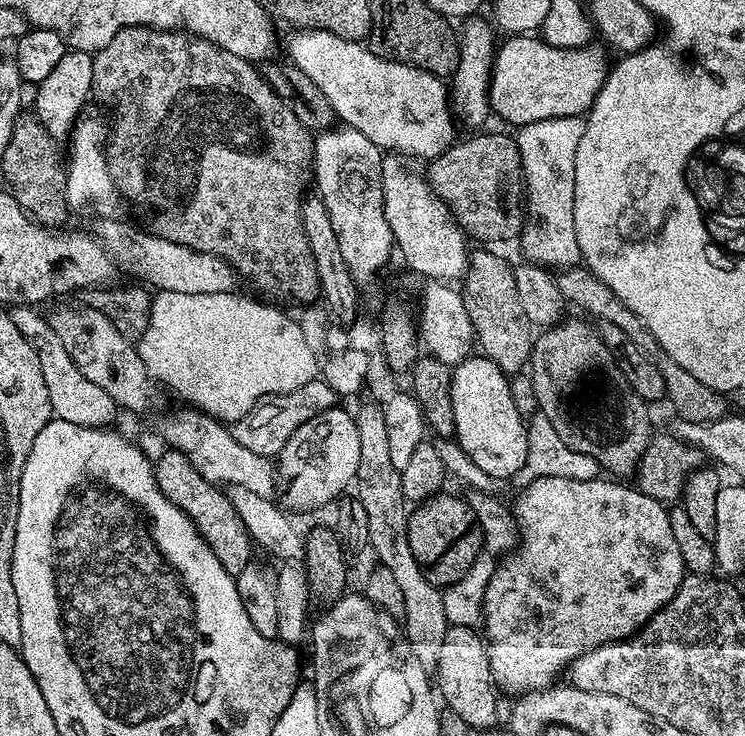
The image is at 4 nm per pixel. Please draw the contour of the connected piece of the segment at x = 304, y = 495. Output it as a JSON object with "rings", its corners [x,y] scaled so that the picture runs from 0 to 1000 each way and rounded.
{"rings":[[[452,552],[416,568],[416,573],[400,579],[400,584],[389,590],[389,601],[384,601],[373,621],[373,647],[380,662],[381,658],[387,662],[388,671],[405,689],[419,690],[423,685],[438,685],[460,675],[466,663],[468,667],[478,652],[482,615],[477,564],[460,552]]]}

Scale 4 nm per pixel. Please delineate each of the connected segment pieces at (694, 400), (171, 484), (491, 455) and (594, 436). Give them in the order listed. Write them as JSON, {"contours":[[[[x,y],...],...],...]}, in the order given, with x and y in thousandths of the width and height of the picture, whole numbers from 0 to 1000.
{"contours":[[[[769,361],[756,365],[746,375],[746,387],[750,397],[762,409],[779,418],[784,418],[791,431],[800,431],[809,439],[830,443],[835,448],[839,463],[851,473],[854,486],[877,495],[883,508],[890,514],[893,542],[901,550],[903,561],[914,571],[932,573],[933,576],[953,576],[976,564],[976,539],[970,534],[960,533],[942,519],[932,508],[922,507],[915,497],[910,497],[899,481],[894,481],[887,473],[887,466],[878,459],[878,454],[856,427],[846,421],[812,385],[808,385],[793,368],[784,361]]],[[[220,611],[215,621],[208,621],[207,645],[217,671],[223,671],[223,677],[228,677],[234,688],[243,690],[258,705],[258,713],[279,738],[282,747],[287,747],[293,764],[298,764],[301,773],[315,784],[325,780],[325,774],[330,774],[330,769],[340,765],[341,735],[325,704],[319,701],[319,693],[314,693],[305,667],[271,649],[271,644],[260,639],[255,622],[235,611]]],[[[634,481],[607,500],[607,545],[609,546],[611,599],[635,625],[638,633],[650,639],[667,655],[686,654],[695,639],[706,628],[706,606],[709,605],[709,584],[706,572],[690,553],[690,541],[685,541],[685,516],[662,489],[648,481]]],[[[762,433],[729,447],[714,469],[711,510],[725,560],[738,568],[738,579],[749,584],[749,595],[760,606],[797,622],[823,648],[847,648],[878,591],[878,580],[868,567],[870,550],[827,496],[823,474],[805,458],[804,450],[793,446],[788,433]]]]}

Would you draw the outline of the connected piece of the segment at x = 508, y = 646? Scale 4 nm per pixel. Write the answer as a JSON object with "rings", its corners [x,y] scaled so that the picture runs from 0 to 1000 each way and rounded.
{"rings":[[[725,649],[717,655],[707,658],[703,664],[697,670],[698,675],[693,679],[693,690],[690,685],[690,705],[695,719],[695,738],[690,749],[667,770],[662,784],[658,785],[656,795],[652,796],[650,818],[648,818],[648,838],[647,838],[647,859],[652,865],[652,874],[655,876],[655,893],[658,894],[658,905],[660,906],[660,917],[677,924],[682,928],[682,935],[691,943],[707,943],[711,940],[723,940],[732,935],[740,935],[748,928],[746,917],[756,914],[766,902],[770,901],[783,886],[791,886],[795,880],[801,880],[809,875],[817,875],[826,870],[842,870],[854,863],[858,859],[860,851],[872,841],[885,826],[891,826],[905,813],[905,807],[911,802],[913,792],[918,788],[921,781],[921,773],[915,764],[915,751],[910,749],[910,736],[905,736],[905,720],[902,719],[902,711],[897,702],[898,692],[893,689],[887,681],[872,677],[867,671],[862,671],[859,664],[852,660],[844,660],[842,656],[828,655],[821,649],[801,649],[799,652],[766,652],[765,649]]]}

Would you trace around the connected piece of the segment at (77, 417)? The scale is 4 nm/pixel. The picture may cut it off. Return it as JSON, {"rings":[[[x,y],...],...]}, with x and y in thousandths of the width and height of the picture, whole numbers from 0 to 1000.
{"rings":[[[21,416],[13,428],[24,448],[39,458],[48,470],[51,492],[56,492],[56,514],[62,514],[62,535],[67,535],[67,552],[74,569],[99,573],[111,582],[145,582],[149,571],[158,561],[158,550],[137,524],[126,524],[105,497],[99,497],[99,486],[89,481],[89,470],[78,459],[78,454],[67,444],[66,436],[52,429],[43,416]]]}

